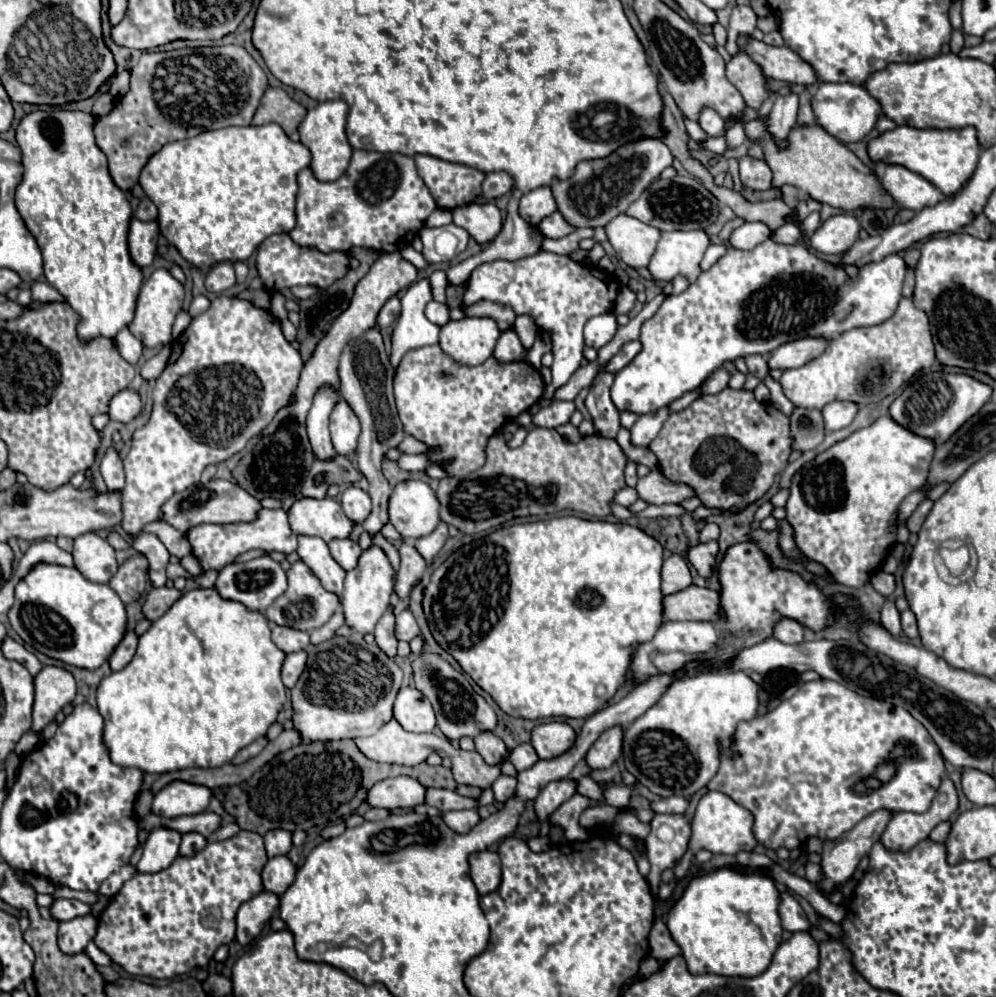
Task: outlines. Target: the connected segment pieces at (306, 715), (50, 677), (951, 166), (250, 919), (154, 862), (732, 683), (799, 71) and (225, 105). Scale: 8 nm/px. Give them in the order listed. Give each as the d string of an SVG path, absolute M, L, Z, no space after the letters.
M361 635L333 637L321 645L309 645L307 667L301 673L297 685L291 689L293 701L293 725L295 731L307 741L335 741L335 739L357 739L373 735L381 725L393 719L393 701L401 687L403 671L397 663L373 643L365 643Z
M47 665L35 675L35 705L33 705L33 731L43 731L55 719L63 705L75 699L75 677L57 665Z
M899 125L891 131L883 131L879 137L871 139L867 145L867 153L871 161L879 163L883 161L885 165L901 165L907 167L913 173L919 173L927 181L931 181L937 189L941 189L945 195L953 195L955 191L961 189L961 185L973 175L977 161L979 161L979 143L973 127L963 127L963 129L913 129L909 125Z
M263 891L257 897L245 901L237 911L237 941L241 945L249 945L253 939L257 939L277 905L279 897L269 891Z
M165 825L153 829L143 845L143 855L137 863L137 871L155 873L169 867L173 859L179 855L179 843L181 843L179 831Z
M741 671L683 677L623 731L625 769L659 797L691 797L717 773L717 739L721 739L727 747L737 723L753 719L757 705L757 685Z
M739 35L737 43L739 43L739 49L745 49L753 57L753 61L761 65L763 73L769 79L787 81L787 83L805 85L805 87L819 85L815 69L807 61L803 61L793 49L771 47L747 35Z
M239 45L143 53L139 63L131 69L129 93L115 103L109 115L99 117L95 123L95 139L109 159L109 171L115 185L123 191L131 191L133 185L139 183L139 173L147 163L147 159L153 153L157 153L157 149L161 149L171 141L195 137L203 131L223 129L229 125L249 125L265 93L265 87L267 87L265 71Z

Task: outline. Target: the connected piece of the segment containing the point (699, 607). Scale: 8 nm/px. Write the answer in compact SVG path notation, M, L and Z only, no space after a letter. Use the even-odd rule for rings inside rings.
M689 585L663 597L663 617L669 621L713 621L719 617L719 593L707 587Z

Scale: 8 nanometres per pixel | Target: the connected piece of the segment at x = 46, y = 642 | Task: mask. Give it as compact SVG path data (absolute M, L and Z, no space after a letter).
M41 561L33 565L31 571L15 585L15 603L9 609L9 623L27 645L45 653L47 657L83 669L97 669L123 639L127 617L125 617L123 601L109 585L101 585L85 579L75 567L63 567Z

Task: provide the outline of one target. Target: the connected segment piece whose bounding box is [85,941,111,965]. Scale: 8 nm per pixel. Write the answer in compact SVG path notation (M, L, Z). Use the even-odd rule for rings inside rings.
M91 941L89 945L87 945L87 949L85 949L85 953L91 957L91 961L95 963L95 965L111 965L111 959Z

